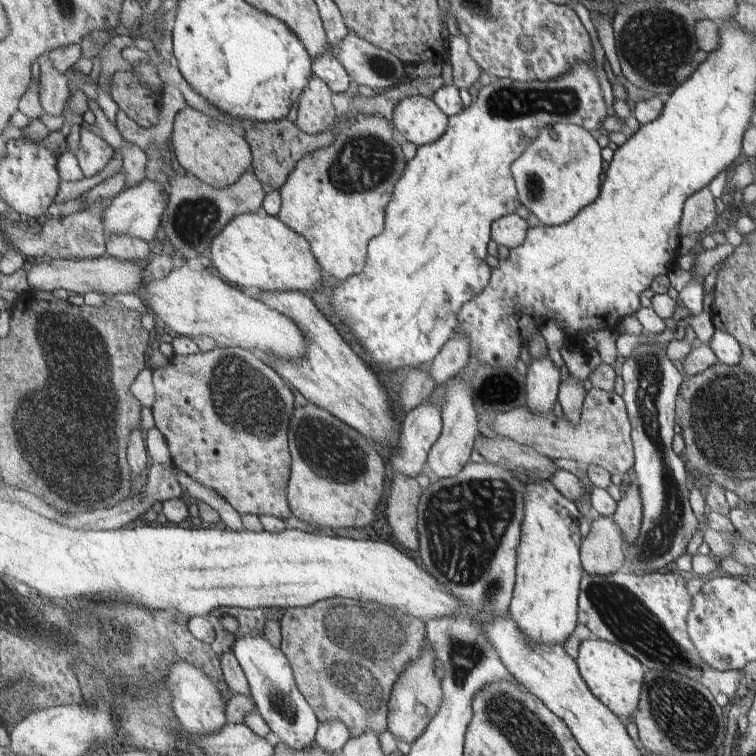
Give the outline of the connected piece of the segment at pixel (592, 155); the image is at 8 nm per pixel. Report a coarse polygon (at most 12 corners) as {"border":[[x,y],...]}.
{"border":[[544,128],[513,163],[527,210],[562,225],[600,198],[596,134]]}

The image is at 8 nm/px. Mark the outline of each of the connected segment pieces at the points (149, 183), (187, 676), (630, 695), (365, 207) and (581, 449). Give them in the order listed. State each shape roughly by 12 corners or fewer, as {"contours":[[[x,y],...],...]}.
{"contours":[[[144,178],[110,202],[108,238],[157,238],[170,194]],[[195,663],[168,676],[172,709],[185,734],[228,723],[228,702]],[[605,639],[576,661],[593,694],[622,720],[640,707],[644,664]],[[359,113],[307,153],[278,216],[323,270],[365,270],[408,161]],[[593,386],[574,426],[525,404],[497,415],[499,436],[582,472],[636,465],[623,396]]]}

